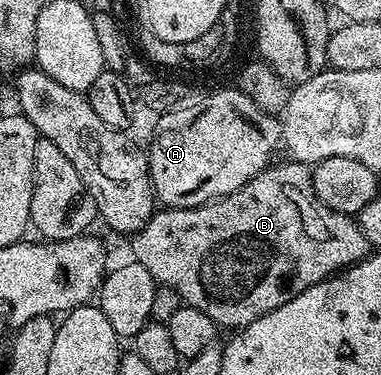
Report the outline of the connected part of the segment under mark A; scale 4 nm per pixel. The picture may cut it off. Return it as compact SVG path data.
M232 86L211 92L205 100L162 112L151 151L149 147L146 152L156 200L164 208L200 207L241 189L267 168L276 158L275 150L280 150L283 129L273 115Z

